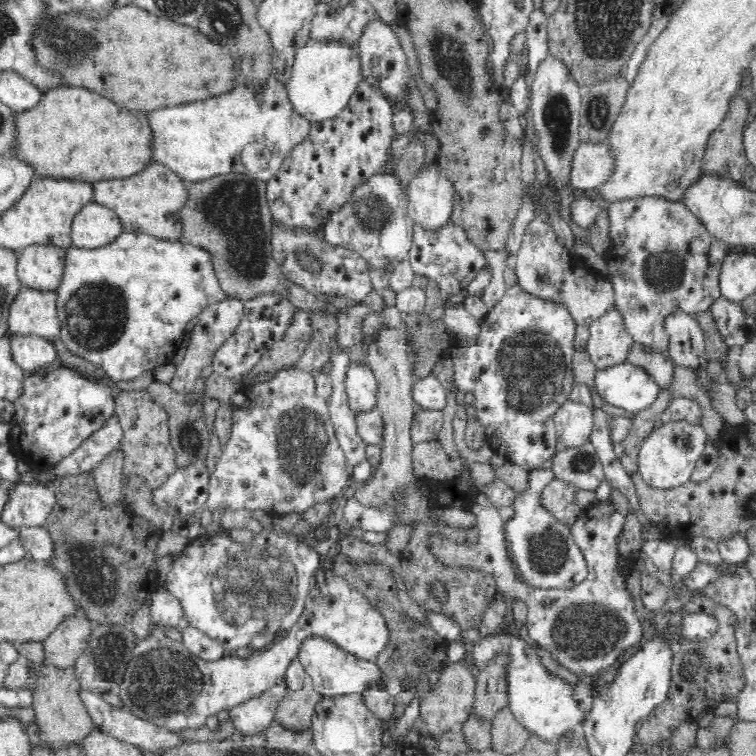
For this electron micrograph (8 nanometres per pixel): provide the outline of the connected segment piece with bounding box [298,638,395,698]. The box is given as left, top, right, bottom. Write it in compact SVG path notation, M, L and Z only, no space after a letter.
M309 638L301 643L299 661L305 672L310 675L313 689L322 697L341 697L350 694L361 694L372 686L382 686L384 689L395 689L387 675L370 660L362 660L349 654L346 650L321 638Z

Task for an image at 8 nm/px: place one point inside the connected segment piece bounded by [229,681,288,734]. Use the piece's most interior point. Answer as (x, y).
(256, 713)

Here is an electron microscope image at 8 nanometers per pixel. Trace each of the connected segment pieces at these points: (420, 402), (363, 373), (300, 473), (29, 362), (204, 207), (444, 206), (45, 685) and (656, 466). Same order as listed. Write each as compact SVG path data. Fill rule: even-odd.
M432 372L413 379L412 399L417 409L442 410L446 404L446 391Z
M368 362L350 366L345 383L350 407L354 412L375 406L379 387L376 375Z
M298 366L288 369L277 369L273 375L268 376L266 379L262 379L261 381L256 380L254 383L239 388L230 398L227 399L227 405L230 406L230 412L232 412L232 428L226 446L222 448L223 453L216 464L216 471L209 478L210 490L205 506L207 506L211 511L215 510L216 507L219 508L222 505L226 505L227 508L230 509L248 508L250 510L258 509L266 512L274 510L274 512L280 514L291 512L302 514L317 502L343 496L343 493L346 491L348 478L351 475L353 475L354 479L359 482L368 480L371 466L366 462L356 464L356 467L352 469L348 465L344 449L342 449L342 445L338 444L339 440L334 432L334 422L331 421L330 409L327 406L327 401L318 397L318 394L315 392L315 372L305 371Z
M13 333L11 351L14 361L27 375L50 368L58 358L53 341L33 334Z
M228 174L200 183L191 182L189 188L190 200L180 214L185 226L180 242L193 243L212 254L216 277L228 298L247 301L262 293L286 289L286 292L294 294L292 303L296 303L296 307L302 311L323 312L333 316L336 321L342 314L350 312L350 305L334 305L335 295L314 294L298 286L290 287L286 281L281 267L272 256L276 245L273 237L276 224L270 217L266 182L246 174Z
M432 163L422 168L418 179L410 184L406 198L407 216L424 230L438 232L452 221L455 189Z
M56 667L47 668L36 679L36 687L32 692L31 707L34 710L34 726L36 726L36 740L29 740L30 748L40 748L46 752L71 750L80 747L86 738L96 732L90 715L77 697L76 691L80 684L73 677L73 670L60 671Z
M670 421L650 432L640 445L637 472L652 488L670 490L688 483L694 463L700 458L705 442L709 440L703 428L682 421Z

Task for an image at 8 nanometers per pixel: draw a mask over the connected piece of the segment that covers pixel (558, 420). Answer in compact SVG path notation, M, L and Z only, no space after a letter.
M566 401L553 418L559 448L577 448L588 444L594 421L592 408L578 402Z

